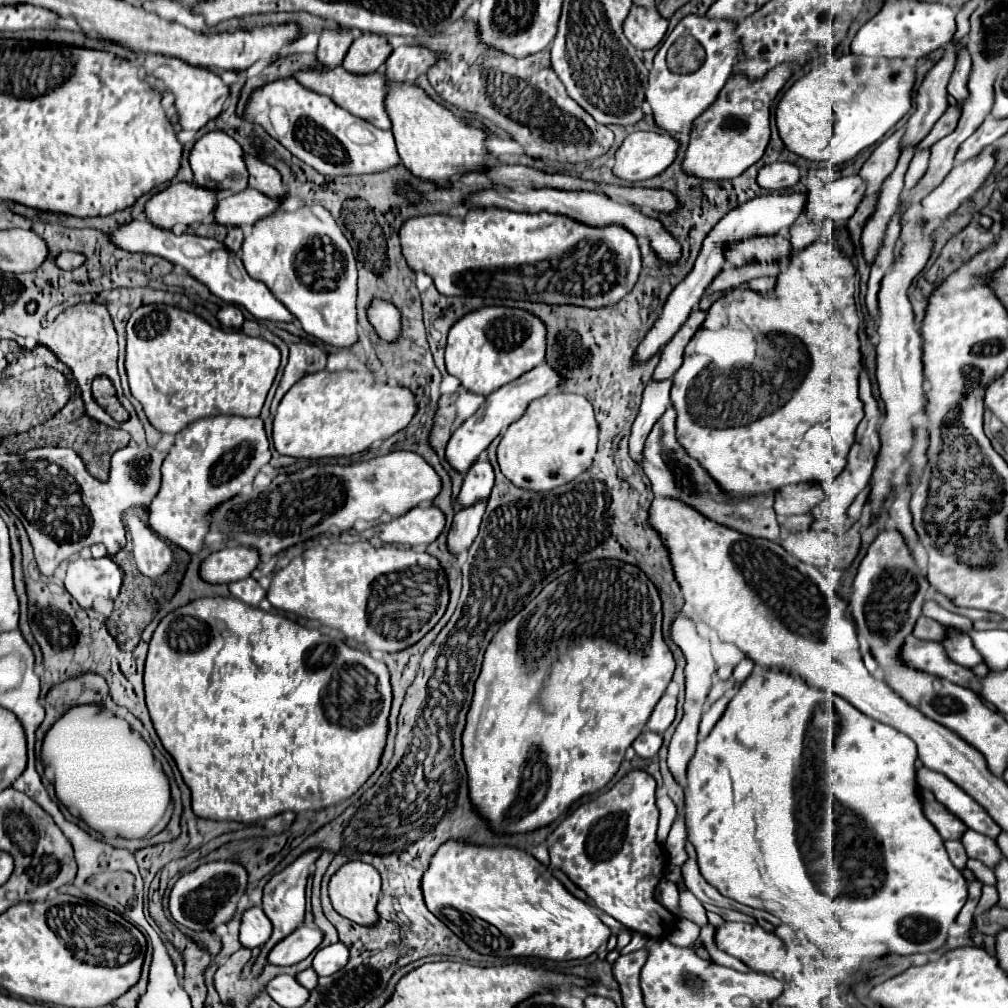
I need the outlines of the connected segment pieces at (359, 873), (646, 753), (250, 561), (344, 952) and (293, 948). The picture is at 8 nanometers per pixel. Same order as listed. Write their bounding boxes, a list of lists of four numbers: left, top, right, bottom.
[[329,861,381,927],[633,731,663,759],[201,547,261,583],[313,943,349,977],[267,925,323,965]]

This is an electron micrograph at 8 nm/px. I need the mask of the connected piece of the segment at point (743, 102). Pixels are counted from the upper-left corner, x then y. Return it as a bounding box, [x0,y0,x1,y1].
[683,63,795,179]

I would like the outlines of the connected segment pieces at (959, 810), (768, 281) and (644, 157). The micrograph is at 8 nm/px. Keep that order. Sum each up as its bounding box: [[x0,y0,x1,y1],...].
[[917,767,1001,839],[749,277,775,293],[613,131,679,181]]

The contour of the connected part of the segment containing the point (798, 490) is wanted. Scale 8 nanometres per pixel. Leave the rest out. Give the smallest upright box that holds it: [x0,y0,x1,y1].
[775,483,823,513]

